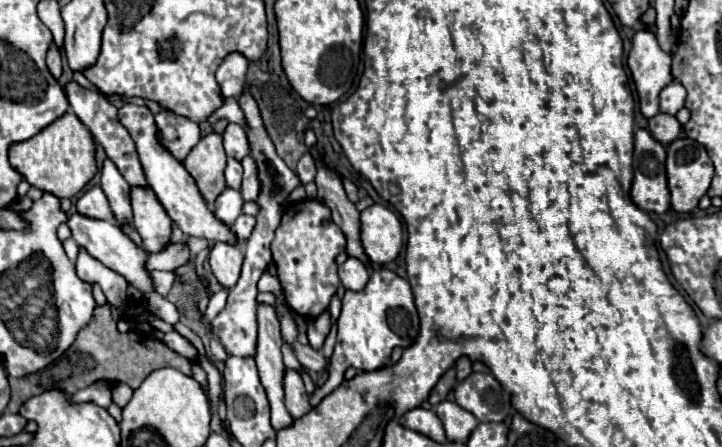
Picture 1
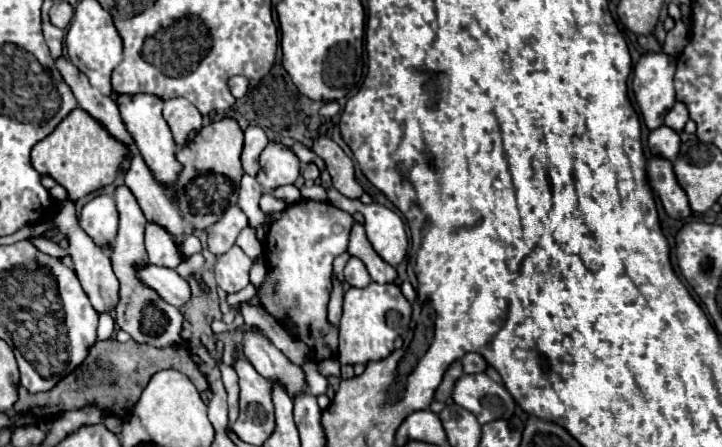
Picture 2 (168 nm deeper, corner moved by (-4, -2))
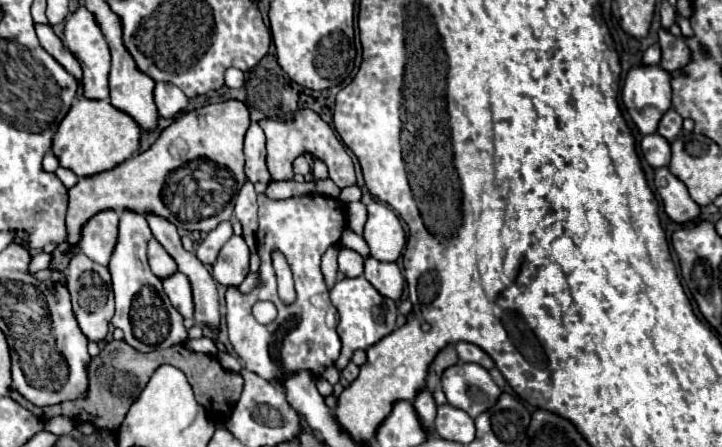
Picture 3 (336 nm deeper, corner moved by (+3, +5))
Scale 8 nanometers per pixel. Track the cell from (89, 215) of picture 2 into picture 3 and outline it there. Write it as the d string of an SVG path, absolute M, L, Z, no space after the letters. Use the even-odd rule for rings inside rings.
M105 210L85 224L85 230L81 232L79 250L93 262L107 266L113 248L117 244L117 234L119 234L119 214L113 210Z

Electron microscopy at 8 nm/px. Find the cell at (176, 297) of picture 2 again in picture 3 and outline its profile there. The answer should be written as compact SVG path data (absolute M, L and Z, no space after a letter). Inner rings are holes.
M177 272L173 278L163 280L163 288L171 300L171 304L181 312L183 318L193 318L193 294L191 294L191 282L185 274Z

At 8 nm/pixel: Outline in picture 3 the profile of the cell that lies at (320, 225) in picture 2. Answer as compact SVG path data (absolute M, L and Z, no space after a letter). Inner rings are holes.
M265 194L257 196L259 200L259 230L257 230L257 252L261 256L259 274L263 278L263 286L255 288L249 294L241 294L239 288L227 288L227 328L229 340L241 358L243 366L275 388L281 388L281 378L295 374L299 370L309 370L313 376L321 376L325 368L335 364L341 352L341 340L337 336L337 322L339 314L329 300L329 288L321 274L321 256L323 252L337 244L341 232L347 226L345 208L339 200L321 196L321 194L307 194L295 196L287 200L271 200ZM271 250L281 250L287 256L287 262L293 270L295 292L297 298L293 304L283 304L277 296L277 282L275 270L271 266ZM259 300L271 300L279 316L275 322L263 326L259 324L251 308Z

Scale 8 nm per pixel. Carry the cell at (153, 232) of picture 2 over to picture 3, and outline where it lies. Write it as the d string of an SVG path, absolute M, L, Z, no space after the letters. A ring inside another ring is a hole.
M151 240L149 242L149 264L151 264L151 270L157 278L169 278L177 272L177 264L173 262L173 258L167 254L167 250L157 242L157 240Z

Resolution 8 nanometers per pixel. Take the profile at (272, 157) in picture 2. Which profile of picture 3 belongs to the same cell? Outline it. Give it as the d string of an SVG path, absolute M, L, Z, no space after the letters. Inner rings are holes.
M295 110L291 114L277 114L275 118L261 118L259 126L263 128L265 136L267 136L267 166L271 172L273 180L291 180L293 178L293 160L305 152L309 152L313 158L319 158L327 164L329 168L329 178L339 186L339 188L347 188L347 186L355 186L355 168L353 168L353 160L347 154L343 142L335 136L333 128L321 120L321 116L313 110Z

